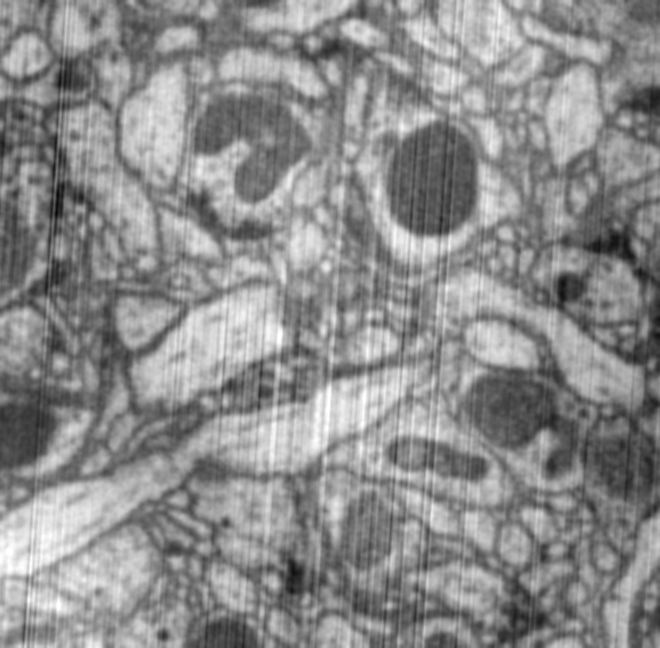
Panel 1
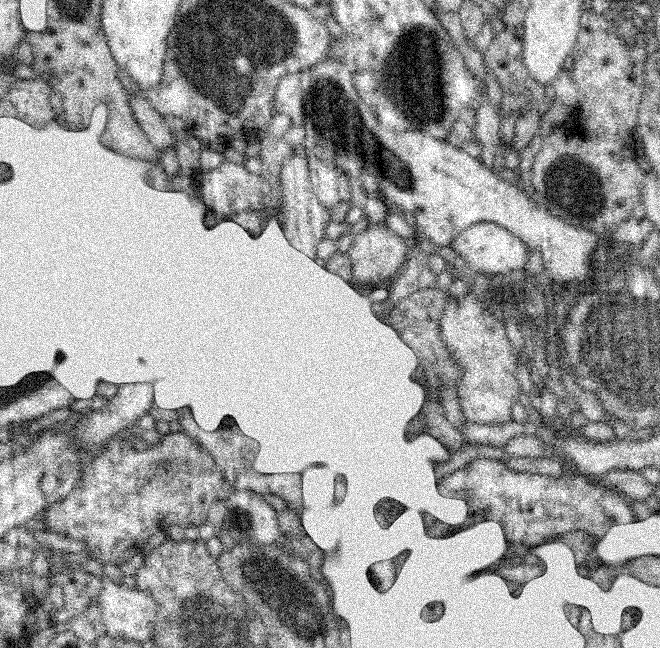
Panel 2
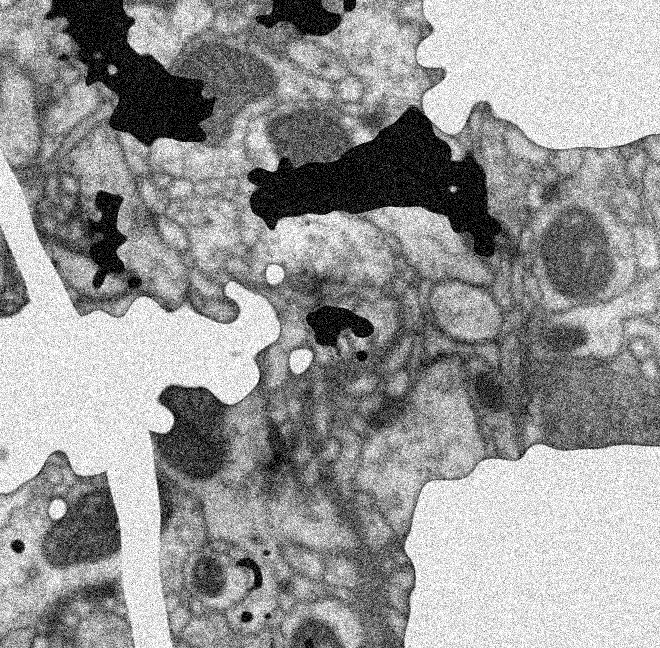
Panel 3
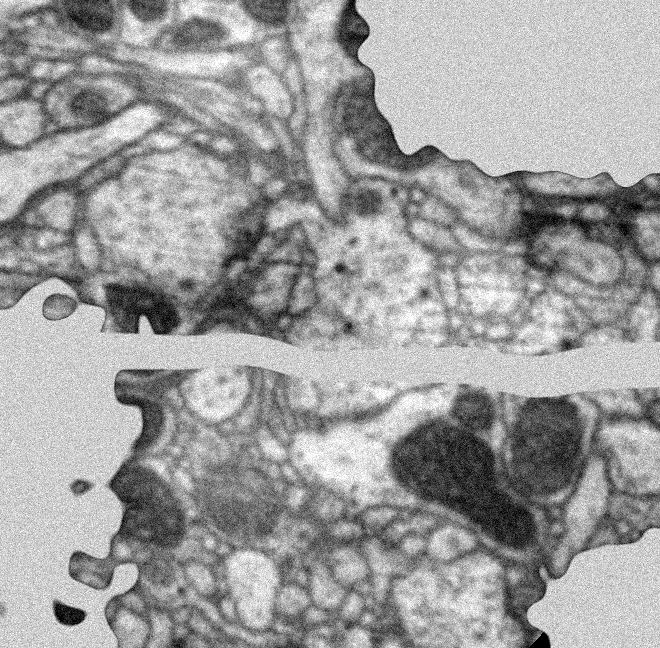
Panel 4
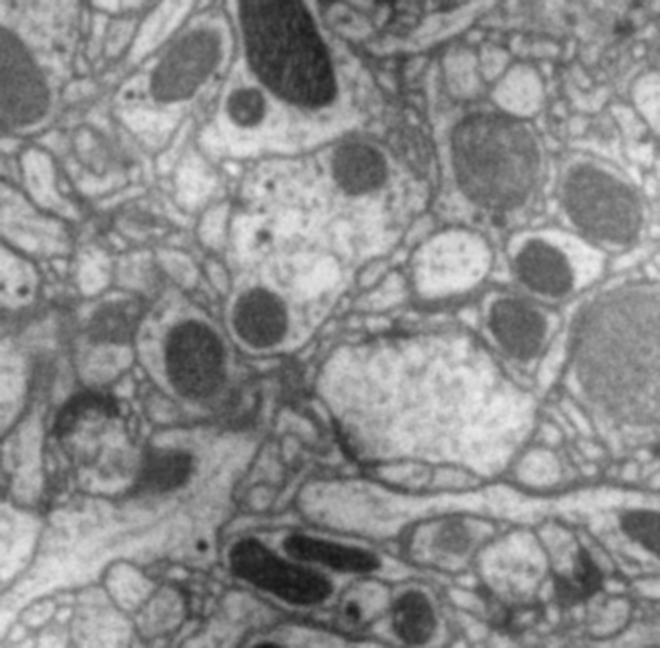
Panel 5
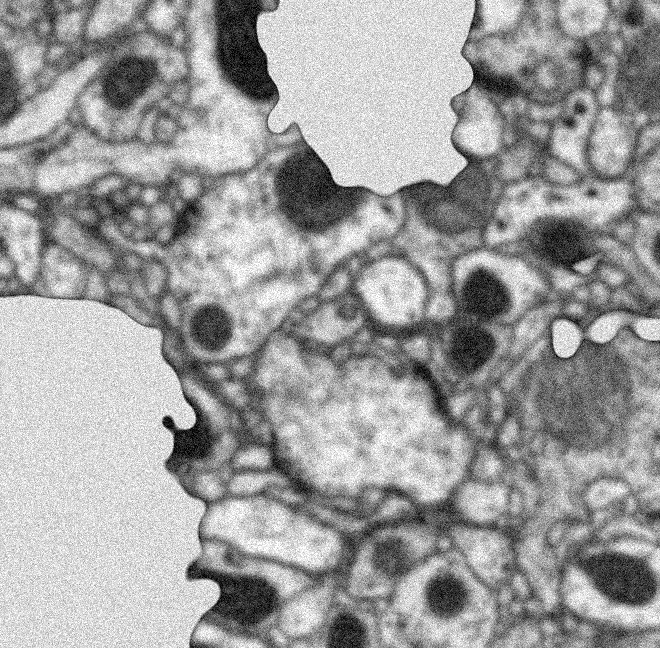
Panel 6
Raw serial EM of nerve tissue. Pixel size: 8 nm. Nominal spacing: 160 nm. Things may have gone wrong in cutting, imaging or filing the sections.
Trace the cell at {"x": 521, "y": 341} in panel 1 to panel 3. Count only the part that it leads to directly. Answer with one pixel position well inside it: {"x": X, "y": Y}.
{"x": 468, "y": 314}

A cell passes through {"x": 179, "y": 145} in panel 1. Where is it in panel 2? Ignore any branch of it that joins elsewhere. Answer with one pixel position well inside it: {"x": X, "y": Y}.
{"x": 141, "y": 8}

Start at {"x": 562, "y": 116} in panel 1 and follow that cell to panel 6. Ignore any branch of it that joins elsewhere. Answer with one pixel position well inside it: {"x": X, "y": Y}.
{"x": 478, "y": 132}

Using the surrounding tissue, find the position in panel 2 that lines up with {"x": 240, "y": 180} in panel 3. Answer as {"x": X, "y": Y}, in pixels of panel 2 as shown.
{"x": 240, "y": 132}

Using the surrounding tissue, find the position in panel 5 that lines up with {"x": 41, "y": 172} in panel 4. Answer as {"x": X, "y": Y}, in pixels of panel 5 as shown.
{"x": 534, "y": 504}

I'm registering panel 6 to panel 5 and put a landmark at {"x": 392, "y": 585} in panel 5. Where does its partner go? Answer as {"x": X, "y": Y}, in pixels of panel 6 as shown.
{"x": 327, "y": 608}

